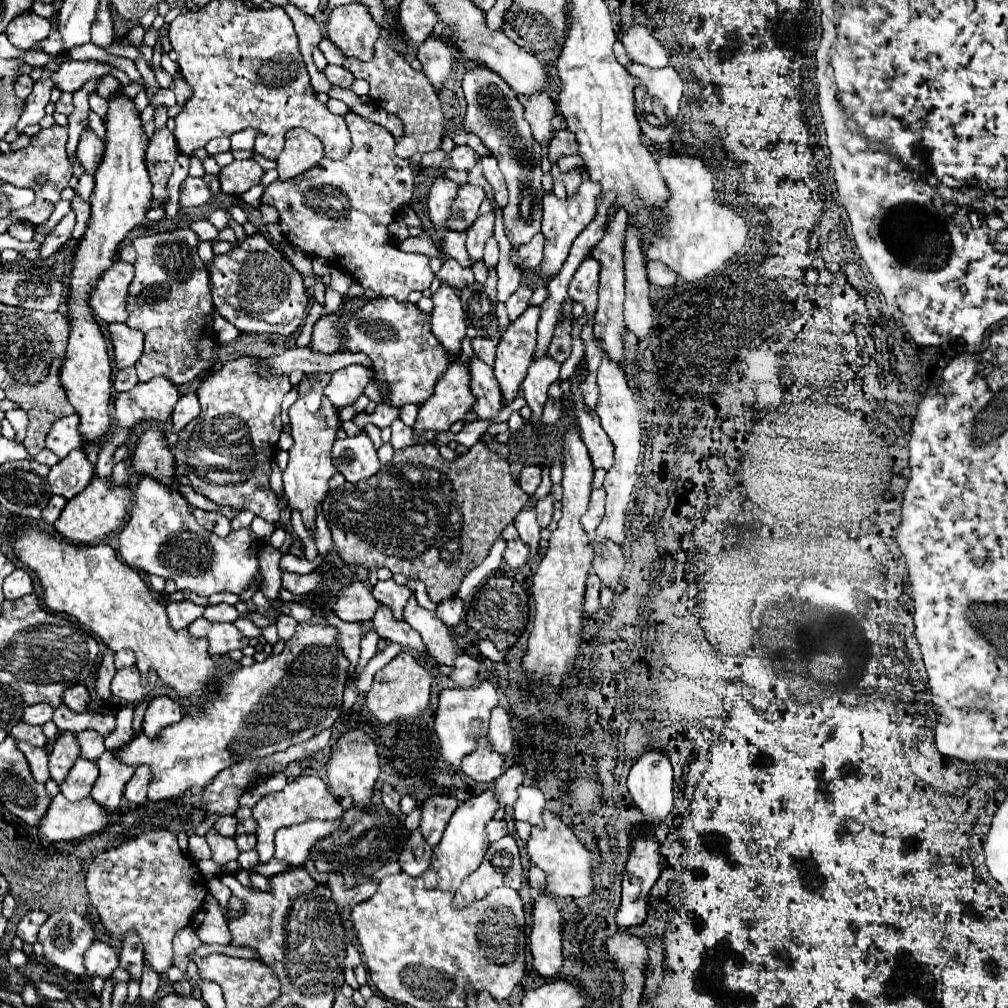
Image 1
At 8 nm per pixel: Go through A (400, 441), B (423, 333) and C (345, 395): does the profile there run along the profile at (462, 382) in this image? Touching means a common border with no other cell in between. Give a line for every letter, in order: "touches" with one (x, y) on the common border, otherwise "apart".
A: touches (415, 436)
B: touches (436, 383)
C: apart

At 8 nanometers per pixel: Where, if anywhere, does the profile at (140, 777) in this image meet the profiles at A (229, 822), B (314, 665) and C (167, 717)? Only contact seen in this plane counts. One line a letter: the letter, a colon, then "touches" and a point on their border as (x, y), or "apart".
A: apart
B: touches (150, 778)
C: apart

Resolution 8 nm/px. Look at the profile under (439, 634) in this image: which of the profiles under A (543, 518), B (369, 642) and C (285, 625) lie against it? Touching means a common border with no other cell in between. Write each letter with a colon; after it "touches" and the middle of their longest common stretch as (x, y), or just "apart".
A: apart
B: apart
C: apart

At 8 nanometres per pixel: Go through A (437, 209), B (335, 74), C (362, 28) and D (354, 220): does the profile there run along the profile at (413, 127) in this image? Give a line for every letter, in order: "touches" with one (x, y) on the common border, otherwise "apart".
A: apart
B: touches (349, 70)
C: touches (369, 59)
D: touches (397, 153)

